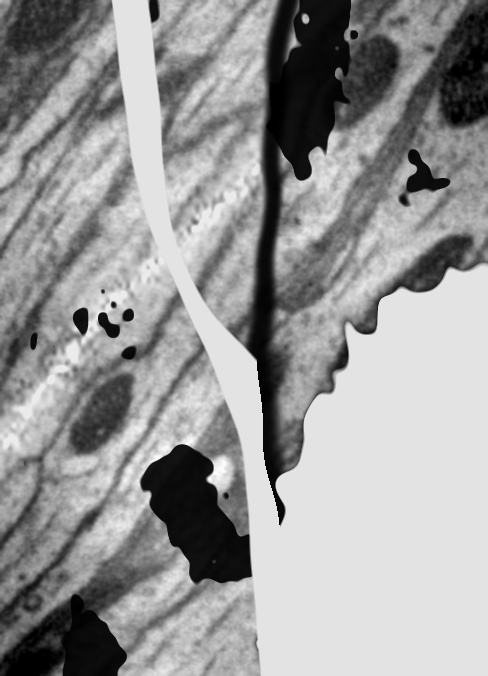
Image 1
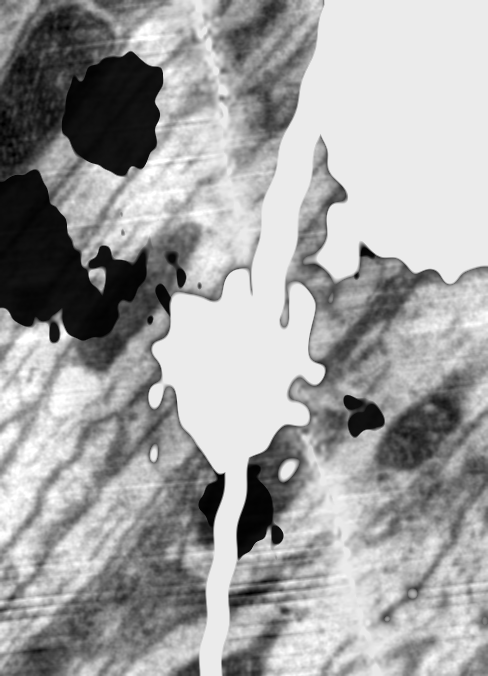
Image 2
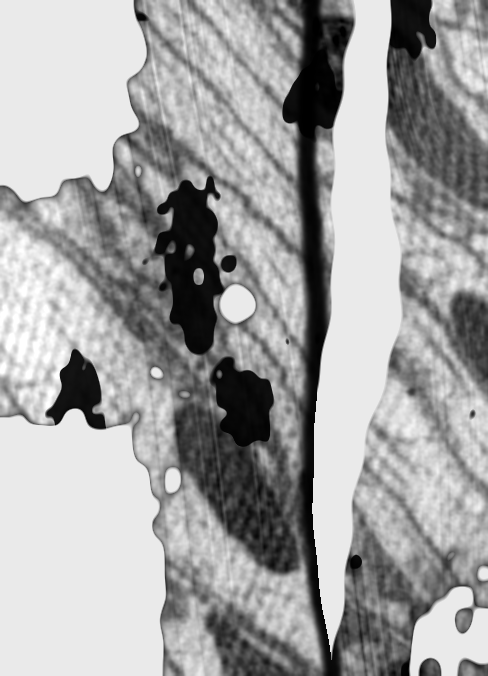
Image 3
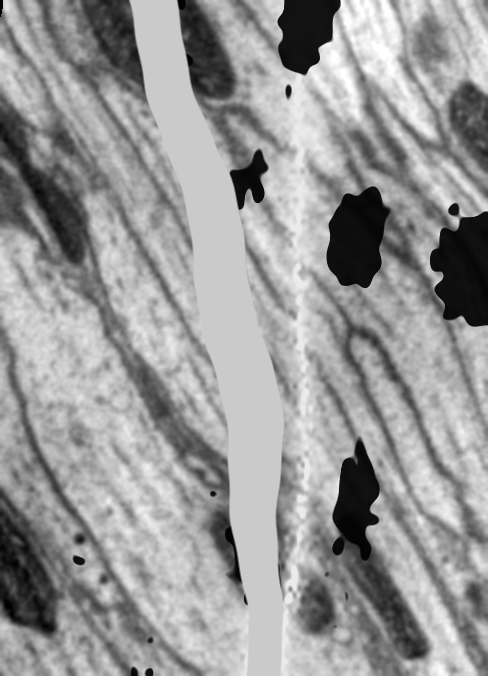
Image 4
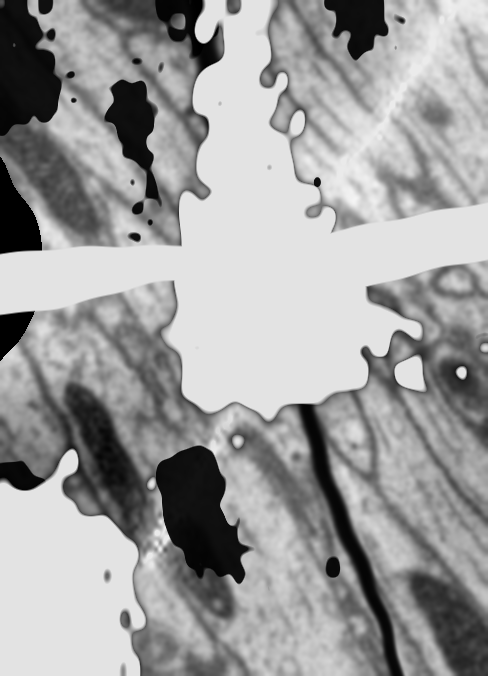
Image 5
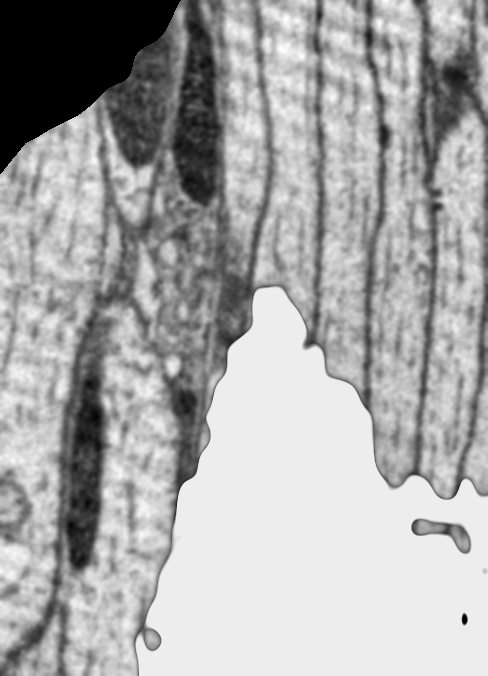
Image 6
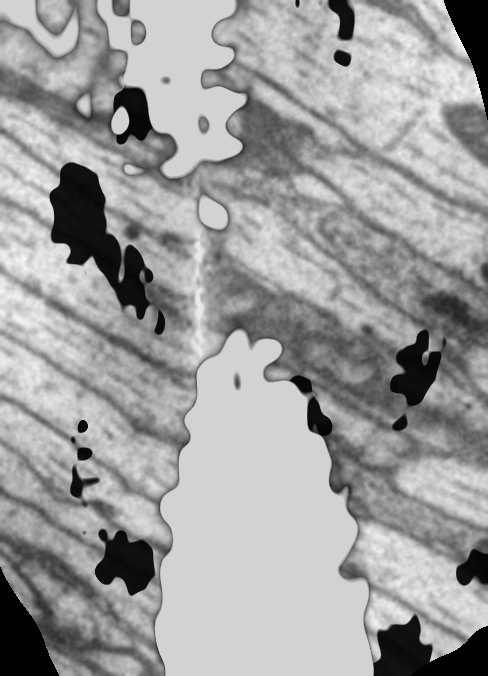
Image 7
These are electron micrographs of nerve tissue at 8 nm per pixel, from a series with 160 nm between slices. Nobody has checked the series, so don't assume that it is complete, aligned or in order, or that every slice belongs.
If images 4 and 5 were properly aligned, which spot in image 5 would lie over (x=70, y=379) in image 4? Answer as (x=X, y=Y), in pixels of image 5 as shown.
(x=81, y=369)

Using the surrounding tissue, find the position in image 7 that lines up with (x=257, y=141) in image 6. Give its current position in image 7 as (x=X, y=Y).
(x=444, y=379)

